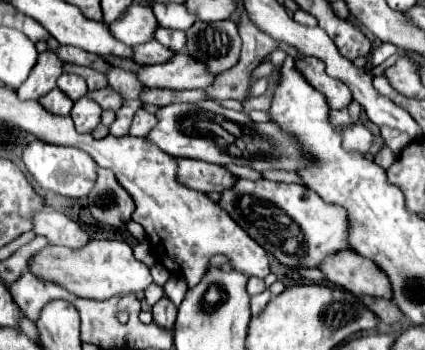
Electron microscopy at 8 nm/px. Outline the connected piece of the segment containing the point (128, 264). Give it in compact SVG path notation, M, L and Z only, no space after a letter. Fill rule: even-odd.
M91 239L87 245L79 249L47 245L35 255L29 269L41 279L63 285L77 297L99 299L99 301L123 293L141 295L153 283L149 267L133 257L133 249L125 241L109 241L109 239Z

